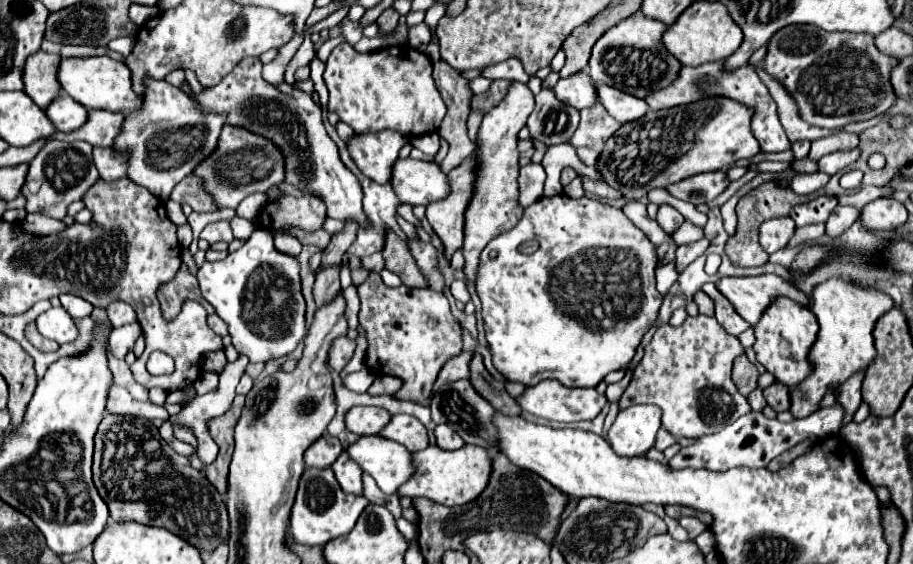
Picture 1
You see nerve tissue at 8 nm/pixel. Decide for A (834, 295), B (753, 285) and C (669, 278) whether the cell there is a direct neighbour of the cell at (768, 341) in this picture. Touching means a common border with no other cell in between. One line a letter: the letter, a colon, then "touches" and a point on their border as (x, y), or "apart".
A: touches (807, 358)
B: touches (772, 302)
C: apart

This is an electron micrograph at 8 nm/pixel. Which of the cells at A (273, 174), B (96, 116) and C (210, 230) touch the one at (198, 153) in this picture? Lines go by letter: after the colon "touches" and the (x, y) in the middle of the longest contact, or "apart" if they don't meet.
A: touches (213, 151)
B: touches (119, 131)
C: apart

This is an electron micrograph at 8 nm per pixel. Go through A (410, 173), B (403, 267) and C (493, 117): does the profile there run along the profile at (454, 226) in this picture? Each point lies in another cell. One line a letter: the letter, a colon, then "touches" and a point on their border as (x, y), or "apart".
A: touches (445, 195)
B: apart
C: touches (469, 200)

